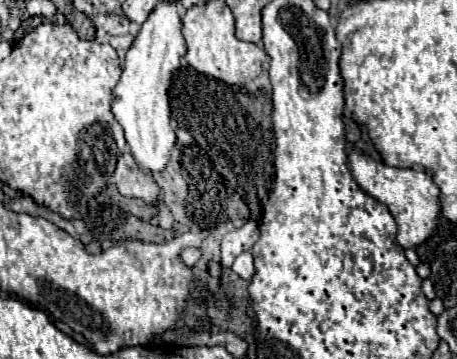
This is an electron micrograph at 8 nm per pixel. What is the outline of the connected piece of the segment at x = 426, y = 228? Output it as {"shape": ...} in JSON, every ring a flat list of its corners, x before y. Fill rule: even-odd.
{"shape":[[351,148,351,152,347,154,347,166,351,166,349,172,355,178,355,182,369,196,383,202,389,208,389,212,393,214,393,218,397,222,397,242,403,248,413,248,417,244,423,244,433,234,441,208,437,202,439,188,435,186,435,182,431,180,431,176,427,172,387,166,383,162,373,160,371,156,363,154,357,148]]}

